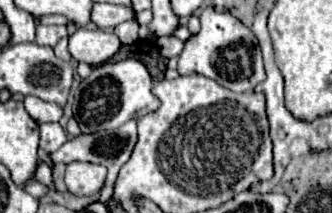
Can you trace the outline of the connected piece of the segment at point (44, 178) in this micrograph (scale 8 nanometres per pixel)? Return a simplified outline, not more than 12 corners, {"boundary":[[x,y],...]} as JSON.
{"boundary":[[38,159],[36,180],[56,191],[52,170]]}

